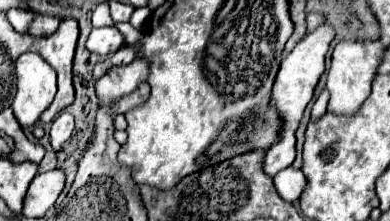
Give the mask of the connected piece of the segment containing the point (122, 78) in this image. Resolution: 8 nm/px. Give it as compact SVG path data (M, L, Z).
M136 57L128 65L110 67L100 81L96 81L96 97L100 99L100 107L112 107L120 97L136 91L140 83L148 81L148 69L150 63L146 57Z

